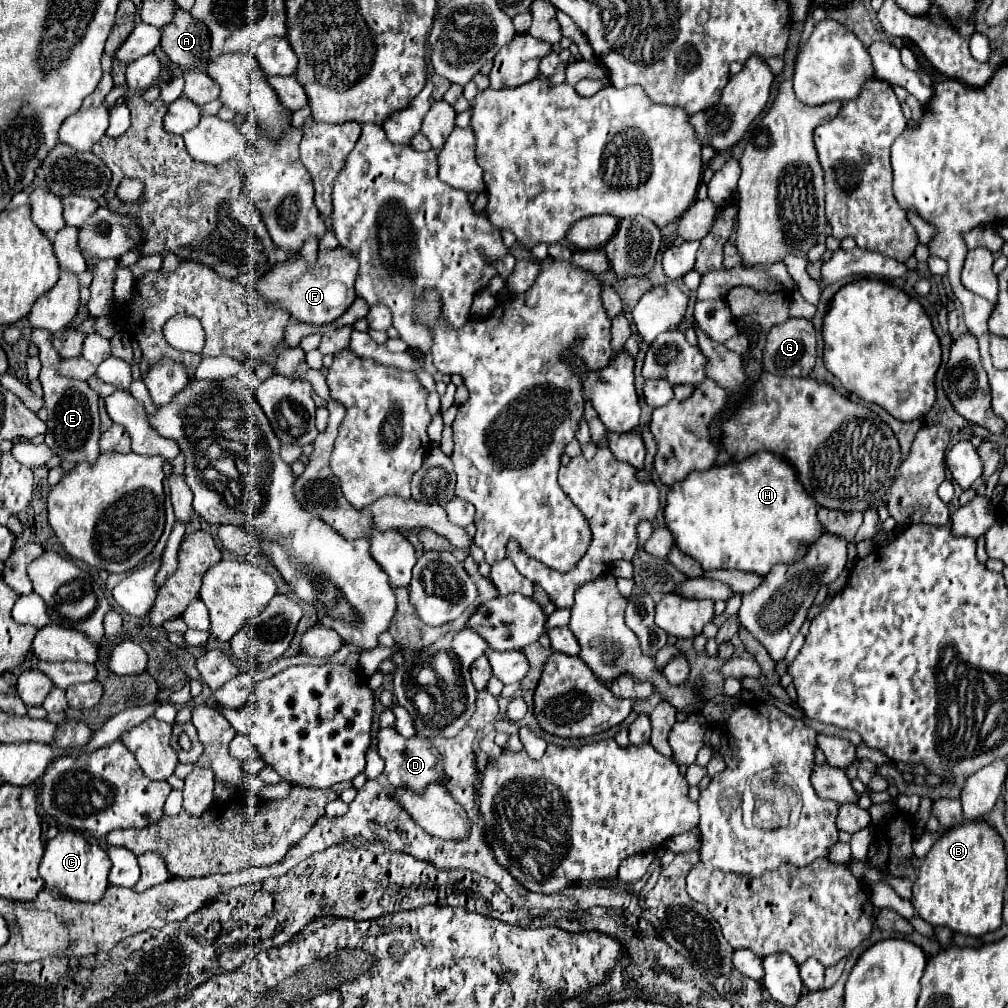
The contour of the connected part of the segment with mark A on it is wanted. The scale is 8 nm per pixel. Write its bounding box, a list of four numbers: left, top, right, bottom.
[160,10,210,72]

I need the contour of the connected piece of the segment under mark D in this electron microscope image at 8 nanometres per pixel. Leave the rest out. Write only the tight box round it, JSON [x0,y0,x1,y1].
[376,728,442,792]

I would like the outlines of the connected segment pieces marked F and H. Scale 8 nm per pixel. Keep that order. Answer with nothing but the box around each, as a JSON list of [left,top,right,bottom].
[[246,248,358,326],[664,452,822,576]]

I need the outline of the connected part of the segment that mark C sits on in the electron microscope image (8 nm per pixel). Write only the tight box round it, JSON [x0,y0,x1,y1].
[40,830,112,902]

